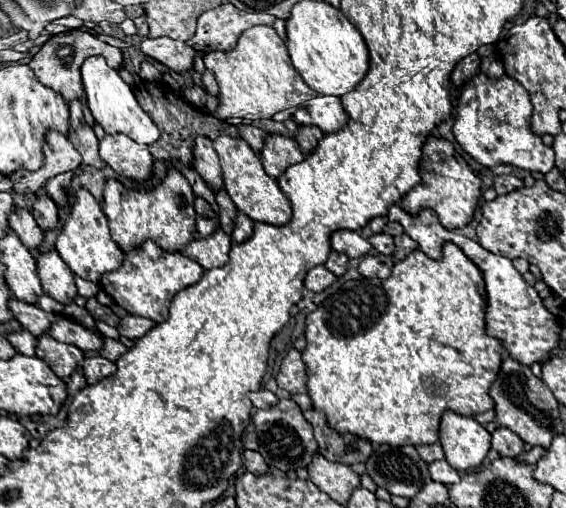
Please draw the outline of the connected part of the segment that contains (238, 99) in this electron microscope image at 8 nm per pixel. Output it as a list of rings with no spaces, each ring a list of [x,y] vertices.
[[[253,26],[241,34],[233,50],[209,52],[203,60],[207,70],[215,74],[219,84],[219,106],[211,113],[219,120],[227,120],[233,116],[243,120],[271,118],[275,112],[301,106],[315,96],[315,92],[303,84],[303,80],[291,66],[285,42],[277,36],[273,26]]]

